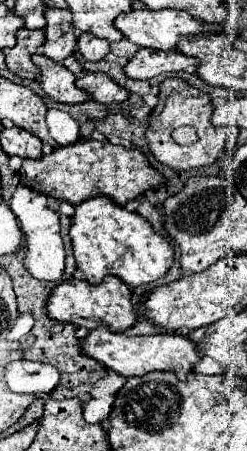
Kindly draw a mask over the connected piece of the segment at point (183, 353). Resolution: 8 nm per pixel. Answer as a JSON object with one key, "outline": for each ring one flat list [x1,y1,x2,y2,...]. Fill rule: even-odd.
{"outline":[[99,326,87,334,83,340,83,352,101,364,105,364,109,370,119,372,121,376,143,376,151,370,169,370,177,374,179,380,187,378,189,372,193,372,193,366,201,360,201,352,197,350,197,344,189,340,187,336,179,334,155,334,155,336,127,336,127,334,115,334,107,330,105,326]]}

